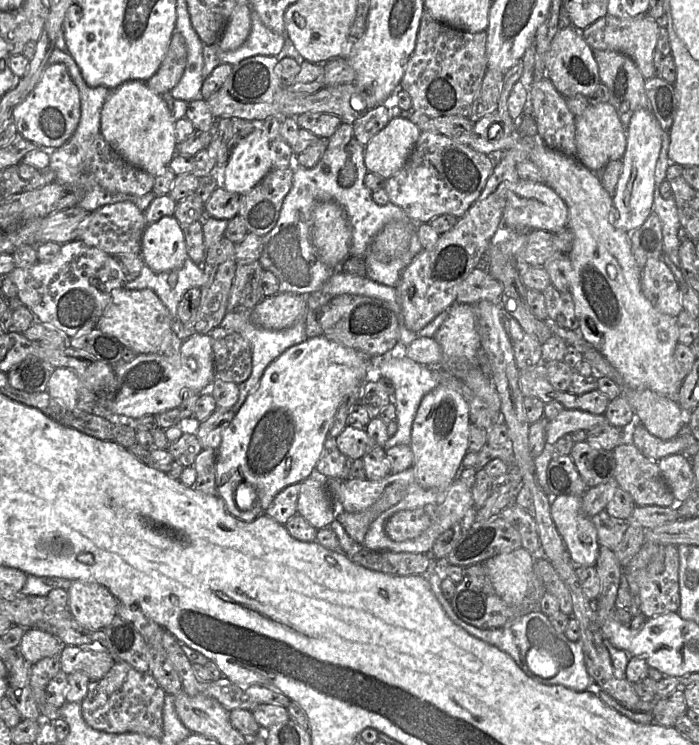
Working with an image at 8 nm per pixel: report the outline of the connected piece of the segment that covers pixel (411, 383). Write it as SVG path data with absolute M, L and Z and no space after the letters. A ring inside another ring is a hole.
M398 341L396 346L375 364L376 372L380 376L390 379L395 387L391 403L394 403L396 406L398 429L394 435L389 437L384 445L384 449L396 445L410 445L412 425L421 400L441 383L441 377L437 372L404 356L404 347L400 346Z

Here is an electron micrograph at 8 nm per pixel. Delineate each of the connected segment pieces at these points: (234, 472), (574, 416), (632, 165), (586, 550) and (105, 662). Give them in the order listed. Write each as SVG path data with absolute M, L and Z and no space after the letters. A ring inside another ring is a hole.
M324 335L307 338L289 347L269 364L258 385L223 431L221 444L217 449L217 496L230 515L243 520L255 519L264 514L282 489L301 483L316 471L317 462L339 405L357 385L364 384L367 379L373 377L372 364L372 359L329 340ZM242 483L249 484L257 493L255 506L248 510L239 509L234 500L235 491Z
M581 409L563 410L559 415L548 422L546 428L546 442L554 444L567 434L573 434L578 430L589 429L609 423L604 414L592 414Z
M640 109L632 114L626 135L627 145L621 159L622 169L612 195L615 208L613 224L625 232L630 232L639 228L653 211L655 169L662 148L663 130L652 111Z
M552 497L551 517L574 564L595 567L600 544L593 519L581 510L581 497Z
M65 645L60 653L62 672L67 675L76 671L83 672L91 681L103 678L115 662L105 649Z

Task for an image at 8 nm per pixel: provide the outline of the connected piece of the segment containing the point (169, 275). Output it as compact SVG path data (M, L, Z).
M187 258L177 270L155 273L143 265L139 276L125 283L129 290L151 289L167 308L173 321L177 321L177 307L183 294L190 288L201 288L206 283L202 265L196 265Z

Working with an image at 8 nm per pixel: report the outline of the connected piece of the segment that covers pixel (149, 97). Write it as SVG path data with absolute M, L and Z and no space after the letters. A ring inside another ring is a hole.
M132 80L112 90L100 118L100 134L111 148L132 166L153 176L160 175L176 155L175 121L163 95L153 92L143 81Z

